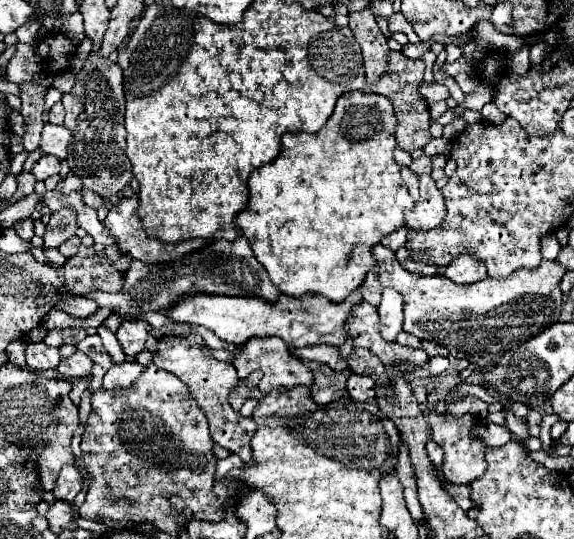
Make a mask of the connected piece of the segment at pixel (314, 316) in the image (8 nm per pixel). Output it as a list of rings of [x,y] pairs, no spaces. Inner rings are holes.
[[[361,289],[353,291],[345,301],[331,303],[325,301],[325,297],[307,293],[299,299],[281,295],[275,303],[263,301],[261,297],[217,297],[217,295],[189,295],[177,303],[173,311],[167,315],[181,323],[193,323],[203,325],[211,329],[217,337],[221,337],[227,343],[243,345],[249,337],[281,337],[291,347],[307,347],[317,343],[331,343],[331,345],[343,345],[349,339],[349,333],[345,333],[345,321],[349,319],[349,313],[353,307],[361,305]]]

